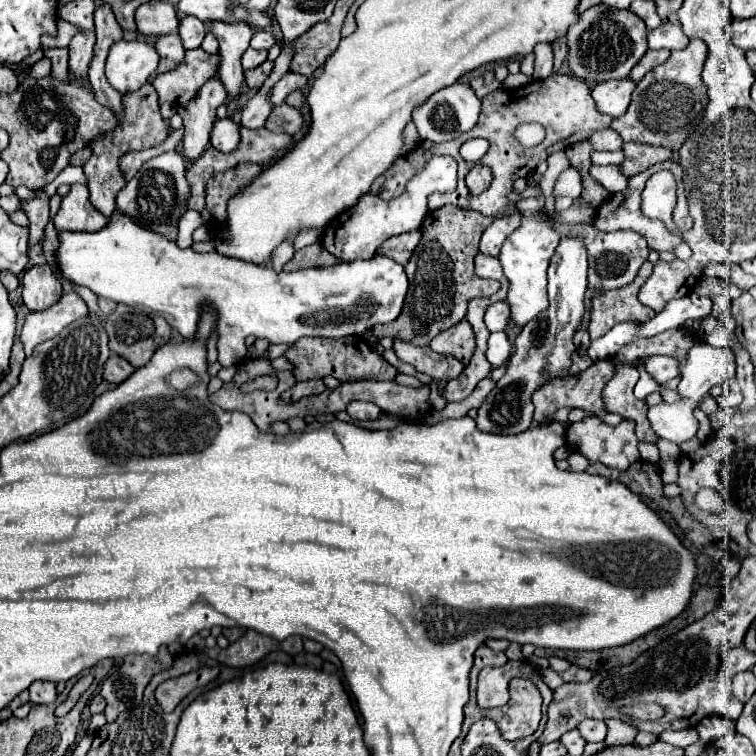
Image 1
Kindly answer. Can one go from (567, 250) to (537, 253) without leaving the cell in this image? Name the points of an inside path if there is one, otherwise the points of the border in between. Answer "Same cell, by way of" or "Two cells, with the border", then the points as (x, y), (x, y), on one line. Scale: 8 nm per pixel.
Two cells, with the border (522, 327), (549, 307), (547, 270), (561, 238)

